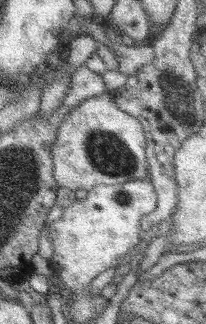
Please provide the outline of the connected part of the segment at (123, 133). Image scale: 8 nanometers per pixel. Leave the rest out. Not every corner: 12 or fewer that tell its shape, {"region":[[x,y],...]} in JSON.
{"region":[[112,94],[59,122],[54,182],[72,192],[147,179],[144,131]]}

